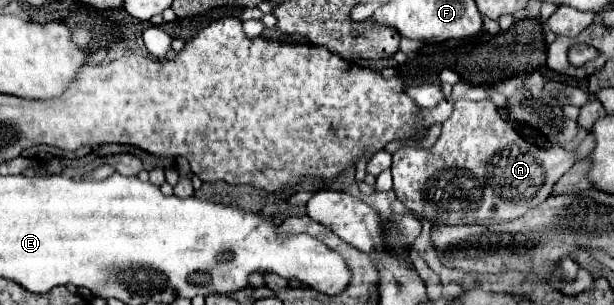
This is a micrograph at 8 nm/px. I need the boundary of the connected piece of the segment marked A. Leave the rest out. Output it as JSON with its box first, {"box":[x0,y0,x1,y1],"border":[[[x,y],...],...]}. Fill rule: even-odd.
{"box":[391,99,573,225],"border":[[[459,99],[437,143],[431,149],[401,145],[393,153],[391,171],[397,199],[417,217],[443,225],[491,225],[513,221],[541,205],[573,163],[571,151],[529,145],[509,121],[501,119],[493,101]]]}

